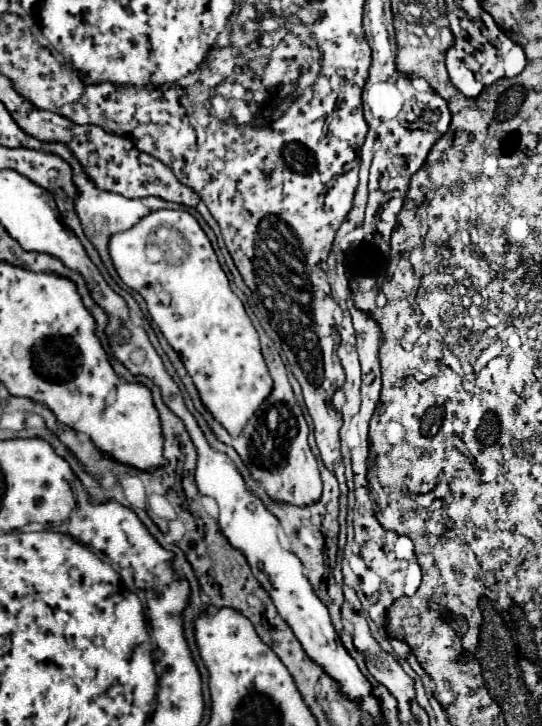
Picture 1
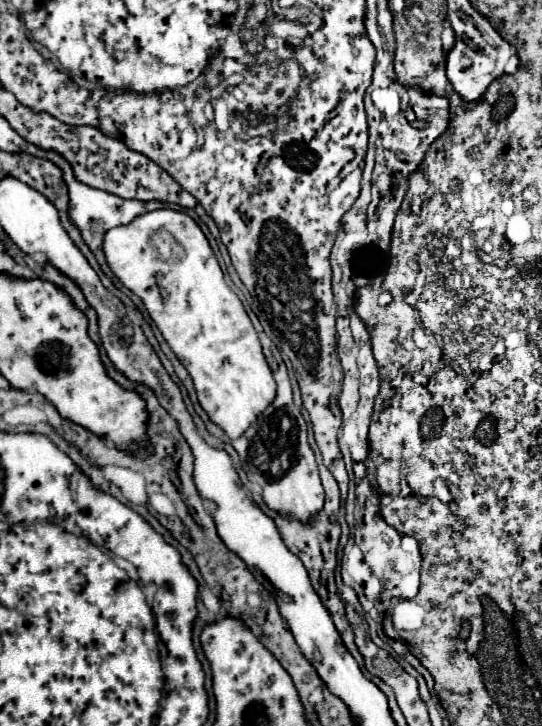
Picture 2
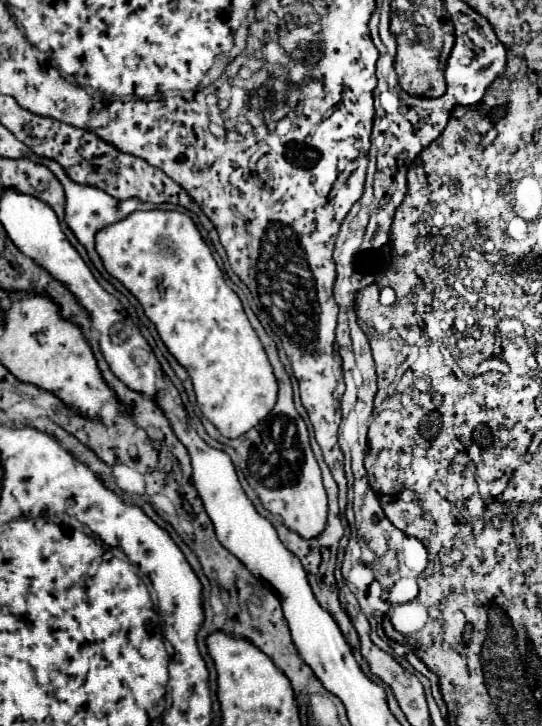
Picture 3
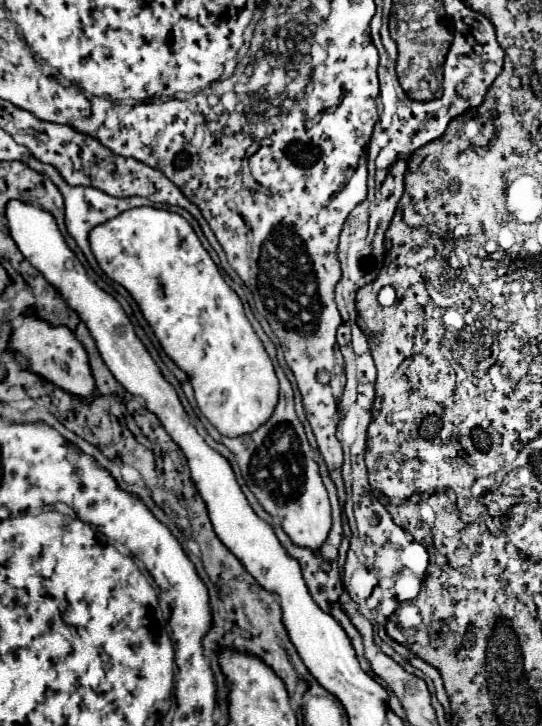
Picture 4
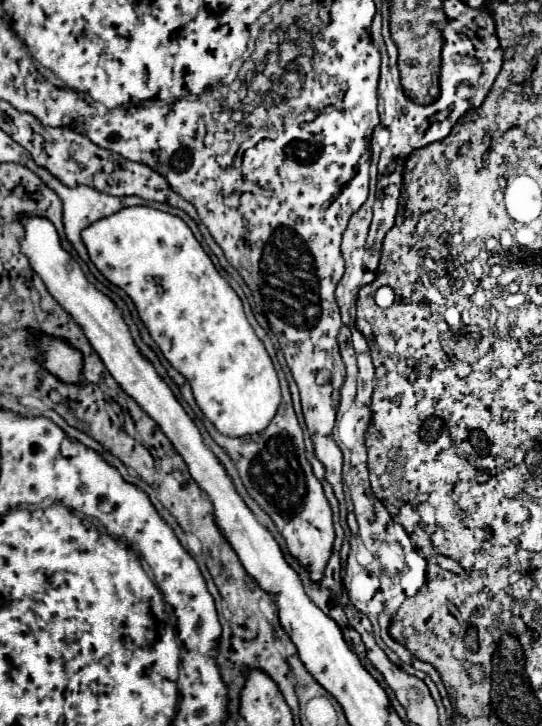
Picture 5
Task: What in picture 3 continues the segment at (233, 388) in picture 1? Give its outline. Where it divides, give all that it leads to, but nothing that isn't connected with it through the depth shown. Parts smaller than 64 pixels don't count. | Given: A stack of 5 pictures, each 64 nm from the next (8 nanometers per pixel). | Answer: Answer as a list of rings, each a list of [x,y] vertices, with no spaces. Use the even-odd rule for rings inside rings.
[[[174,210],[134,212],[128,220],[120,220],[120,224],[104,228],[104,232],[96,236],[96,250],[106,270],[142,304],[170,354],[188,370],[204,418],[208,418],[226,438],[238,438],[264,420],[264,416],[274,408],[278,392],[272,366],[268,364],[266,352],[242,308],[238,294],[226,286],[222,270],[192,218]]]

